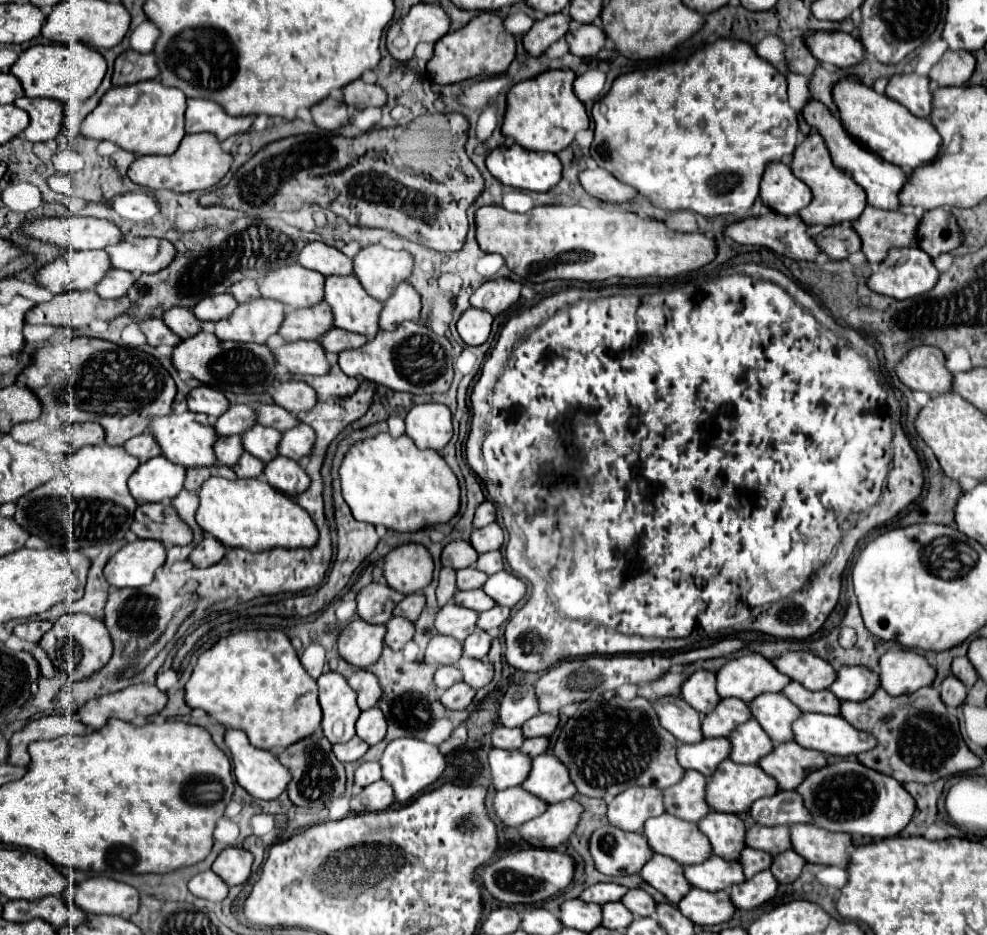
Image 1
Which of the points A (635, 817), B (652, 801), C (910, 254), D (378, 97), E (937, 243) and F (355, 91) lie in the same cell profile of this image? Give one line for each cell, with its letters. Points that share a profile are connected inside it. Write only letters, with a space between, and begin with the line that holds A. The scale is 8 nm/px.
A B
C
D F
E

